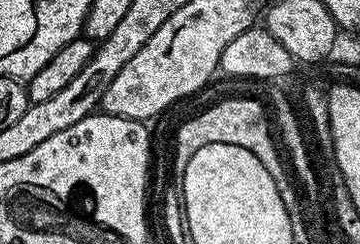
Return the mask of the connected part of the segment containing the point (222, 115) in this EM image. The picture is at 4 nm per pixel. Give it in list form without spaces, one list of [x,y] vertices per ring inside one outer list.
[[[227,99],[193,116],[182,125],[177,135],[177,157],[173,163],[179,166],[181,171],[185,171],[192,155],[209,142],[245,147],[251,154],[257,155],[260,162],[263,162],[263,157],[267,157],[267,161],[276,161],[281,155],[273,148],[273,141],[272,128],[269,129],[265,111],[257,100]]]

